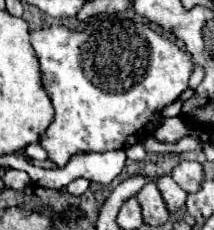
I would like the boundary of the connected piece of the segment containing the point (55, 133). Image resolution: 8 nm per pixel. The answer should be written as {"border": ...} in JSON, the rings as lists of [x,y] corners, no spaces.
{"border":[[[106,18],[82,32],[50,26],[32,32],[30,42],[56,112],[40,144],[58,166],[82,152],[108,152],[142,142],[160,124],[162,110],[188,88],[192,72],[188,52],[134,20]]]}

